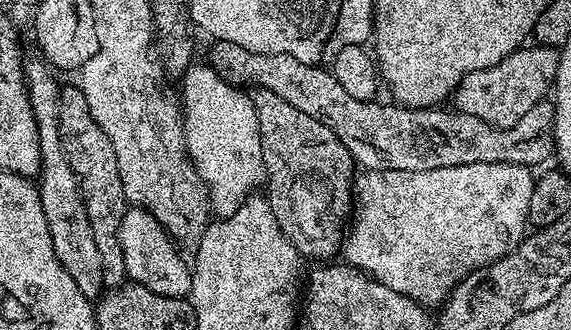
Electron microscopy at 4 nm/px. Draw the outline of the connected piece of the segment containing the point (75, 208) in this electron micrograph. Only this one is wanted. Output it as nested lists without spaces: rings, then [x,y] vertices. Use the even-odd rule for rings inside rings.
[[[27,61],[26,89],[30,91],[32,112],[36,116],[36,128],[40,140],[40,156],[42,172],[36,179],[38,195],[44,208],[44,220],[48,220],[48,232],[52,236],[52,248],[56,252],[56,260],[68,272],[68,276],[76,282],[76,288],[88,299],[94,300],[103,293],[102,261],[100,251],[96,249],[96,236],[92,236],[92,224],[88,224],[88,212],[82,199],[82,185],[78,183],[76,172],[72,172],[72,164],[64,156],[64,148],[58,131],[58,95],[60,85],[53,78],[51,67],[45,61]]]

